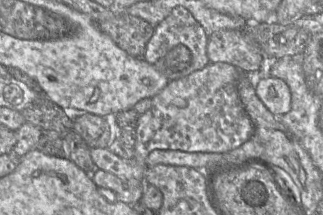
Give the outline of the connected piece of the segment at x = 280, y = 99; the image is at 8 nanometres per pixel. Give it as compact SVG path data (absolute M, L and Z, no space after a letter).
M244 73L251 74L255 92L264 106L276 117L281 117L291 109L291 93L287 83L271 75L262 75L260 73Z

